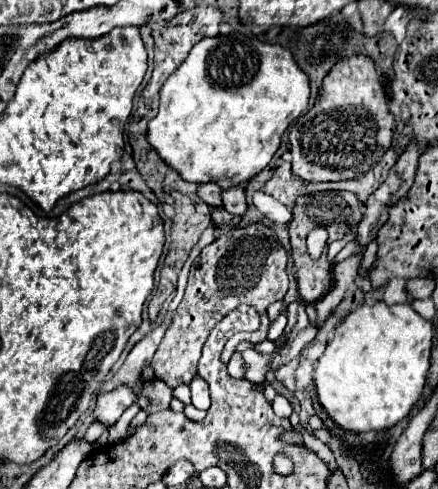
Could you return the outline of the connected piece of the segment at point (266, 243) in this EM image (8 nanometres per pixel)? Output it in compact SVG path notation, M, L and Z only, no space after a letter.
M264 223L236 227L228 235L220 235L214 243L204 247L192 263L184 299L150 363L154 373L170 387L190 383L196 375L198 357L202 353L202 345L206 343L206 337L214 325L218 325L222 317L226 317L238 305L254 305L258 309L258 343L264 341L268 333L266 307L272 301L282 299L288 291L286 261L288 253L280 245L276 233Z

